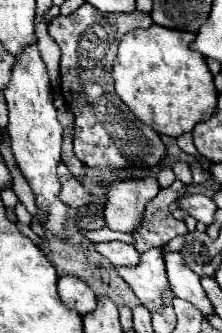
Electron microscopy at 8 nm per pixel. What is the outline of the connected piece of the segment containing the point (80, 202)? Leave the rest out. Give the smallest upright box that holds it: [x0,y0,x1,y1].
[58,163,94,209]

